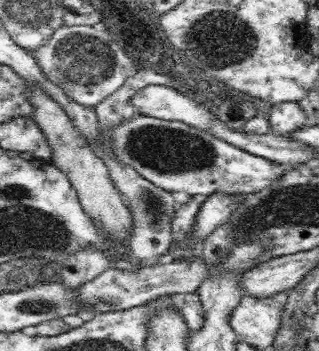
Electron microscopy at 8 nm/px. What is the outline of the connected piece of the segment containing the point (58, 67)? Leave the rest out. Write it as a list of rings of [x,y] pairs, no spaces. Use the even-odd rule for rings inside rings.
[[[66,24],[55,30],[51,39],[39,49],[31,52],[39,70],[48,80],[63,89],[77,104],[94,108],[105,97],[109,97],[135,73],[129,55],[111,39],[104,27]]]

